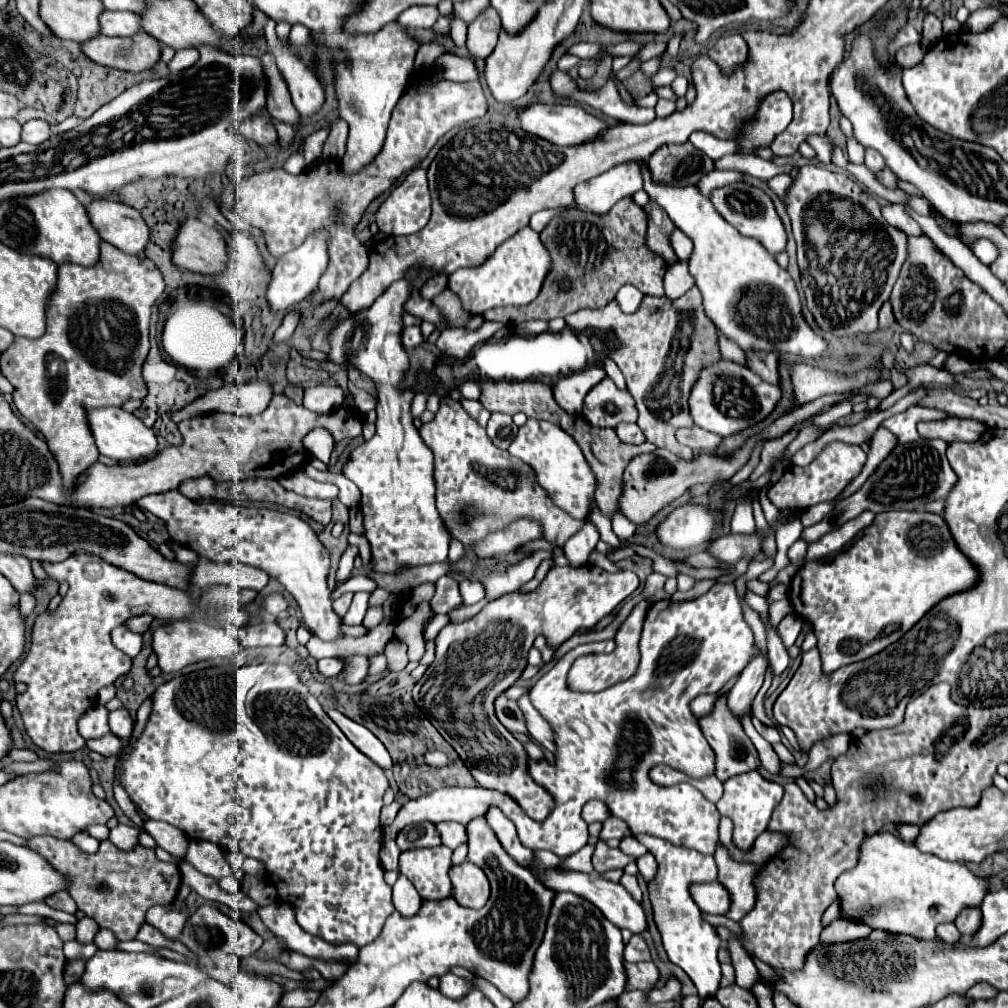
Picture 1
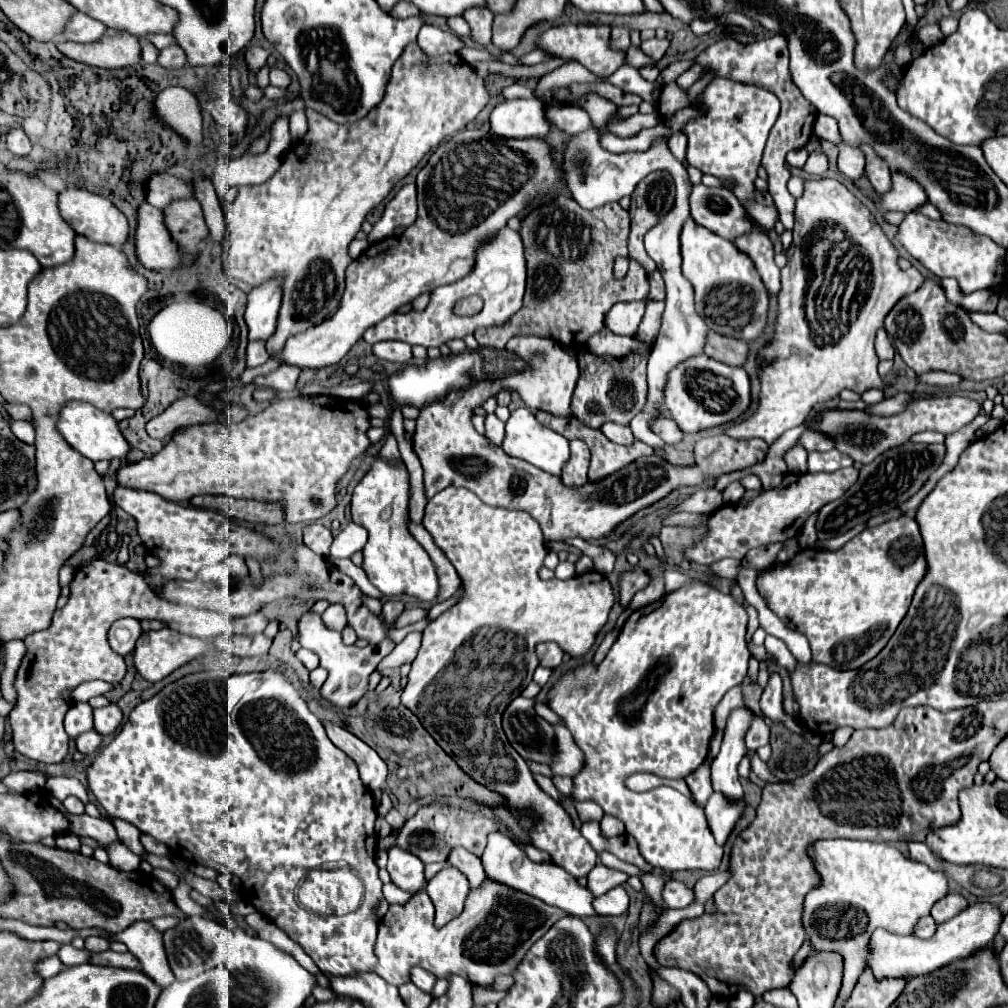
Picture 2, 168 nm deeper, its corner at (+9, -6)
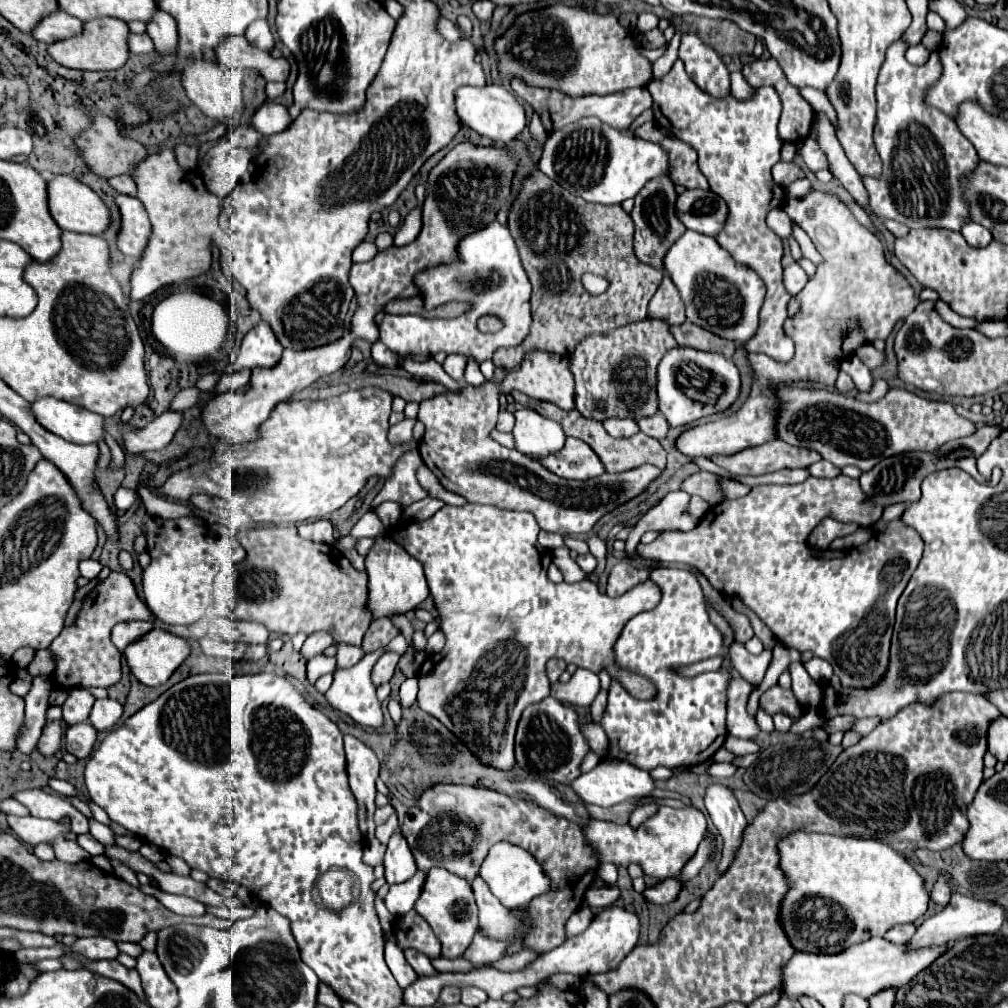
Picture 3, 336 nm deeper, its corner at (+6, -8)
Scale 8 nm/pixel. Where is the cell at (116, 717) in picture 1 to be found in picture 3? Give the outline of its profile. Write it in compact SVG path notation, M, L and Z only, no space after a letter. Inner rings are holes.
M109 698L95 700L95 706L91 710L89 722L95 726L97 732L107 732L117 724L121 714L123 714L123 706L119 702L109 700Z

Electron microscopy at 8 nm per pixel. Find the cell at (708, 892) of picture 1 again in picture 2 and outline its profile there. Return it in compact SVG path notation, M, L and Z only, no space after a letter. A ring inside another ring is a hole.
M668 880L662 890L662 896L668 908L686 908L694 900L694 892L678 880Z

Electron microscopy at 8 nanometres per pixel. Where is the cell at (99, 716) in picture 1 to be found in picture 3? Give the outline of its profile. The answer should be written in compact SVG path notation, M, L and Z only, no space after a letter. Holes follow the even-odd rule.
M75 688L69 692L69 698L63 704L63 720L67 726L81 724L89 720L95 698L85 688Z

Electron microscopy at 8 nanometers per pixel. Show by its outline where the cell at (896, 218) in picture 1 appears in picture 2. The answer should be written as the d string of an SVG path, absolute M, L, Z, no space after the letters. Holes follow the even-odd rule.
M912 212L898 226L896 240L936 278L956 278L962 294L994 290L1006 282L1006 248L996 246L996 242L992 242L988 236L972 234L972 230L966 230L966 226L952 226L944 220L936 222L920 212Z

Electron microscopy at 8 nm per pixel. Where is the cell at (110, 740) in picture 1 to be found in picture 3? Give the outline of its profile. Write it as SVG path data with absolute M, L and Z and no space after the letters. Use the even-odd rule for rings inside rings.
M75 724L65 730L65 748L77 758L87 758L95 746L97 732L91 724Z

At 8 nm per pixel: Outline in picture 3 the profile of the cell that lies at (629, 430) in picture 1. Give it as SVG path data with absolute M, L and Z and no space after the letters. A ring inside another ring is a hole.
M609 418L603 422L607 434L615 436L615 438L629 438L629 436L635 436L639 432L639 426L635 420L631 418Z

